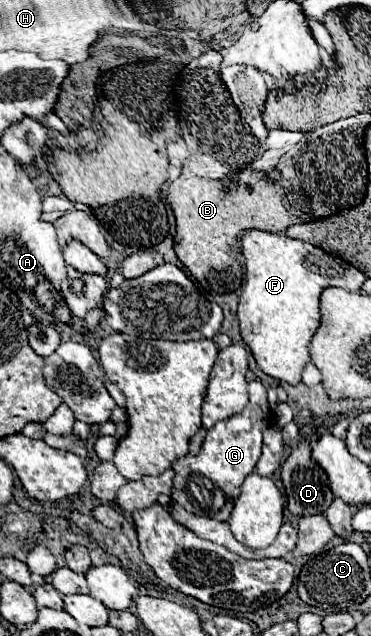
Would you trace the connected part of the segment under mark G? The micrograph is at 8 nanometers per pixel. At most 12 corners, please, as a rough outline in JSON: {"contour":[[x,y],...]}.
{"contour":[[252,380],[246,410],[216,422],[176,460],[172,492],[226,522],[256,468],[272,410]]}

